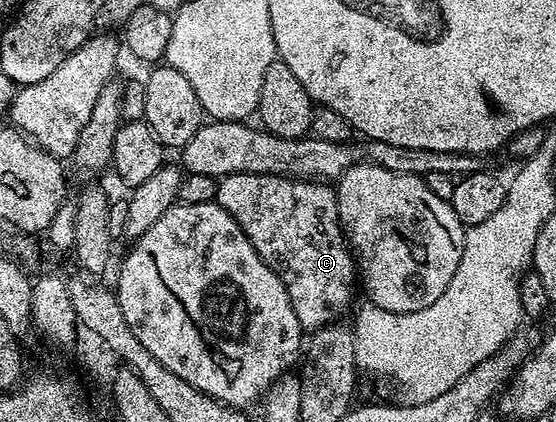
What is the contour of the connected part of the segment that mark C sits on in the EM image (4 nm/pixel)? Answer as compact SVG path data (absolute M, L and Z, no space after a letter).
M226 174L218 179L215 188L215 201L237 220L261 260L285 284L293 312L297 312L297 320L307 332L338 323L351 306L351 293L357 290L355 259L343 236L343 225L339 223L339 199L336 191L327 186L330 185L323 180L300 180L288 178L286 174Z

